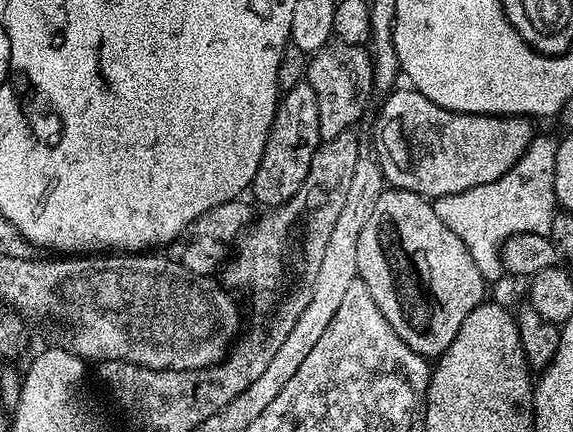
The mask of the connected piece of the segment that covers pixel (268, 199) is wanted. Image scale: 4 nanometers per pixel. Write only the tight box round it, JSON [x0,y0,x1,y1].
[252,82,321,206]

